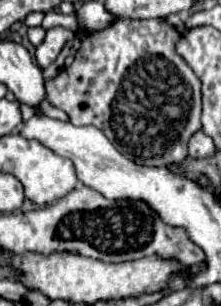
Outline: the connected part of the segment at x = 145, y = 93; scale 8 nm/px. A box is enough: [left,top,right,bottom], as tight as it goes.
[46,18,202,166]

